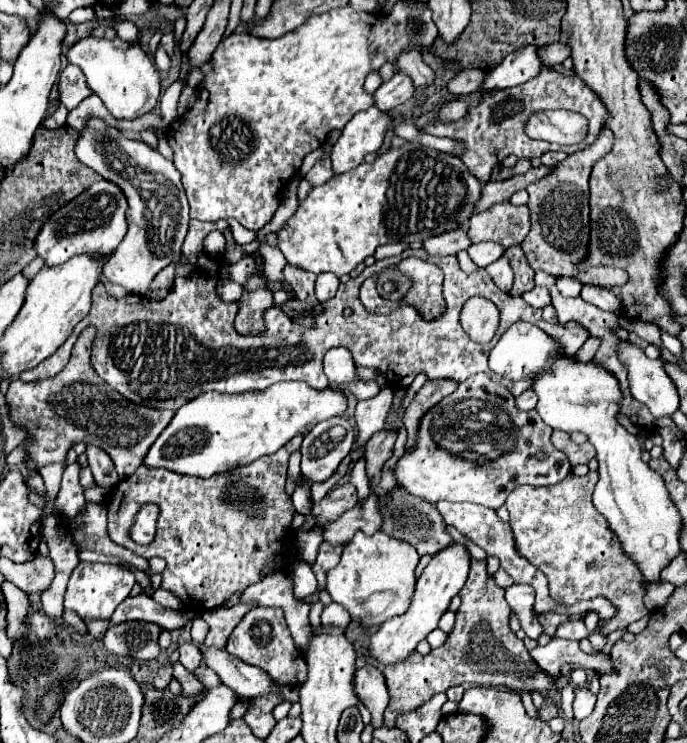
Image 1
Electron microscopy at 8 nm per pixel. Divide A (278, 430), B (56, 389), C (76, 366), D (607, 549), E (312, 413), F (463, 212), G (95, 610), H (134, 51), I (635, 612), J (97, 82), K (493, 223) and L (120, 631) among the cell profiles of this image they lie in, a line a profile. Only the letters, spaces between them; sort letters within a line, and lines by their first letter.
A E
B C
D I
F
G
H J
K
L

